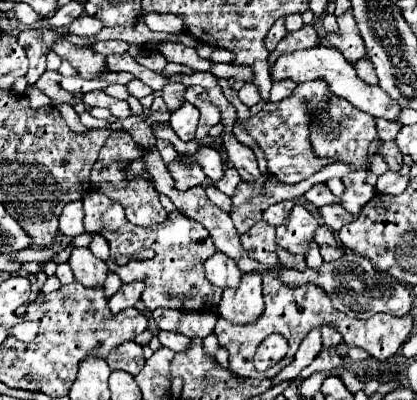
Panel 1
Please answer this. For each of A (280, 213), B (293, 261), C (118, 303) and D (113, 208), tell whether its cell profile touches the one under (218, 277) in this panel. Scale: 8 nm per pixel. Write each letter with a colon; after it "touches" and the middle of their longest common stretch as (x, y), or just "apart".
A: apart
B: apart
C: apart
D: touches (205, 272)

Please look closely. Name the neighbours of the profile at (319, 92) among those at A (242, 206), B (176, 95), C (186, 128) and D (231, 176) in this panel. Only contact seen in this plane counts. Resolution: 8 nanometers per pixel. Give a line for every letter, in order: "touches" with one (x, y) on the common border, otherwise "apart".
A: touches (299, 180)
B: apart
C: apart
D: apart

